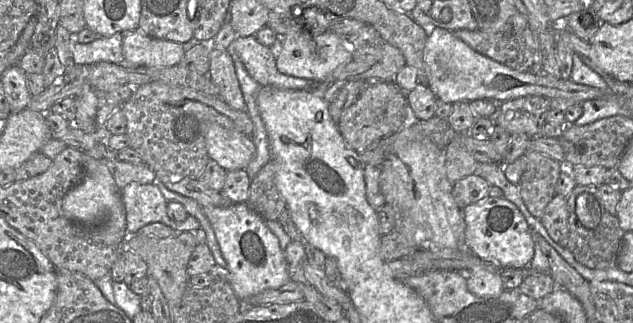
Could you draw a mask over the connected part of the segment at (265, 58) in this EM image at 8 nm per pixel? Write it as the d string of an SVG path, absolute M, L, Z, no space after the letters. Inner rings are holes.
M254 35L237 36L228 46L227 52L231 59L239 59L243 63L248 74L261 87L307 90L315 83L280 73L276 67L276 48L260 44Z

